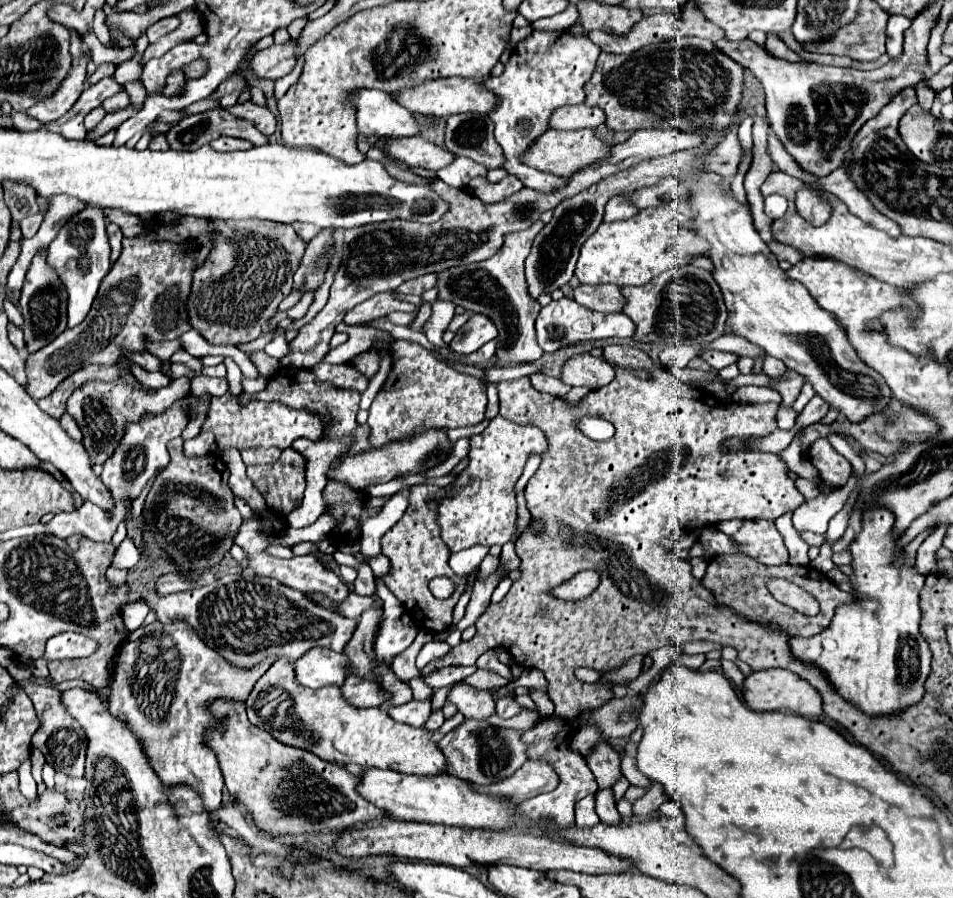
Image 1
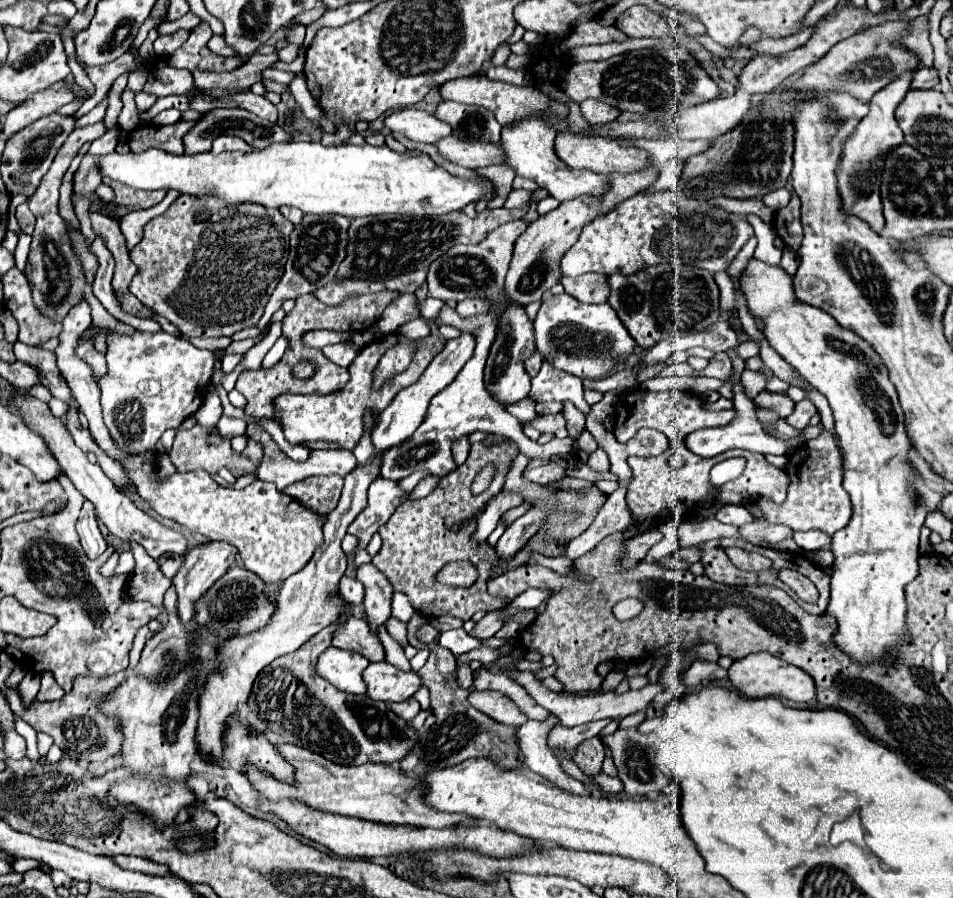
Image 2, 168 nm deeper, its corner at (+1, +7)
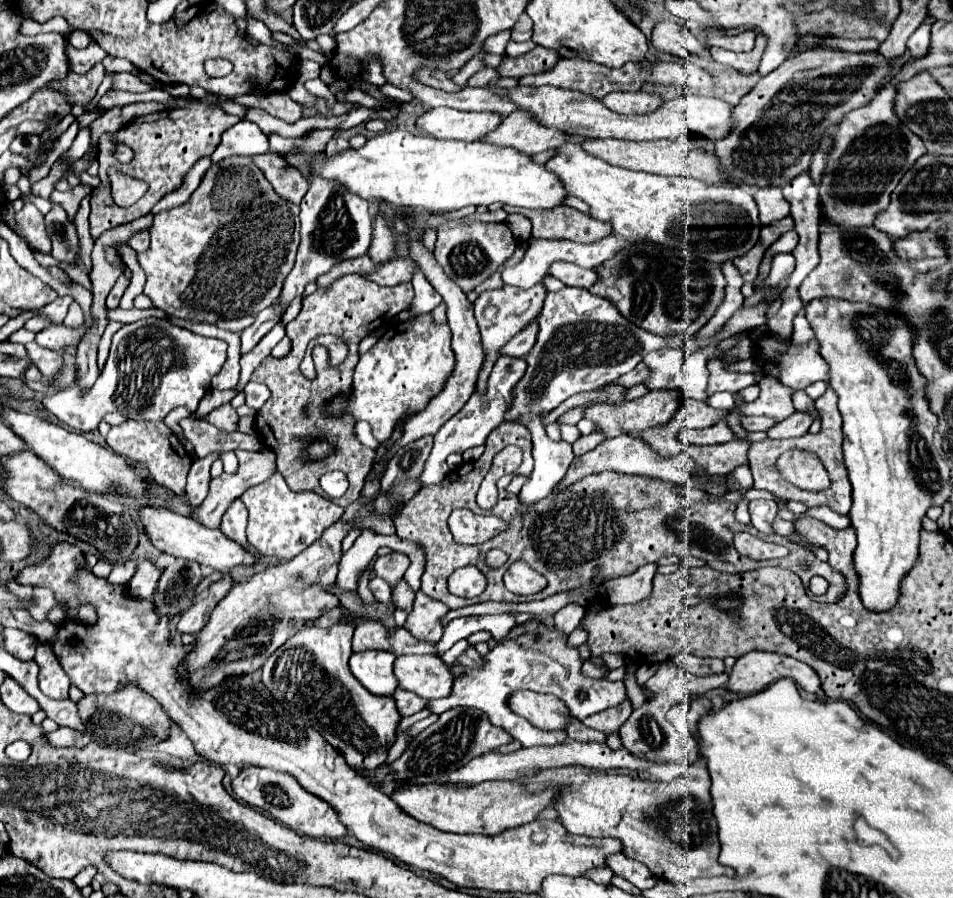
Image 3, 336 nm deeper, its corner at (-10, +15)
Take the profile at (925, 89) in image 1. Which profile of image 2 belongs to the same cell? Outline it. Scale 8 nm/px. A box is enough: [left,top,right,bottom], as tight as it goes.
[902,16,933,67]

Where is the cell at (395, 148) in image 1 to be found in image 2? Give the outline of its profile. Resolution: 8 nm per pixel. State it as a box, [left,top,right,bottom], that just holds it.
[434,136,502,170]

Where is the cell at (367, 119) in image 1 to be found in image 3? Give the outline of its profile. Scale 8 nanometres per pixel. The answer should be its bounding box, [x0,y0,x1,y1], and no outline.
[417,108,503,142]

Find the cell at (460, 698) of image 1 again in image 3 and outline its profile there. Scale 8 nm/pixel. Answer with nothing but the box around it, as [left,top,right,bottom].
[511,692,571,732]

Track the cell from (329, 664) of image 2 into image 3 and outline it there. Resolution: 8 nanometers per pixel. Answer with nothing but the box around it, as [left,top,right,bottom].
[349,650,399,696]

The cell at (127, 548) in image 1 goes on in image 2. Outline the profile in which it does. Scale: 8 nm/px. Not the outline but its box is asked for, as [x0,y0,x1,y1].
[116,550,134,574]

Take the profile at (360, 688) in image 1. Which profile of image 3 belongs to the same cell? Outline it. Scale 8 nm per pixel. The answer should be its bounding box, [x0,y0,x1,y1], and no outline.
[395,656,453,700]

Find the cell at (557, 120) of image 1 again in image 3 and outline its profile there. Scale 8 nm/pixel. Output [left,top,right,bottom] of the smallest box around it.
[603,90,663,114]

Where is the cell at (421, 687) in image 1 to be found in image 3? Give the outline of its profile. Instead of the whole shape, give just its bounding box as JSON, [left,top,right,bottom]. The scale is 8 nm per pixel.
[357,568,375,600]

